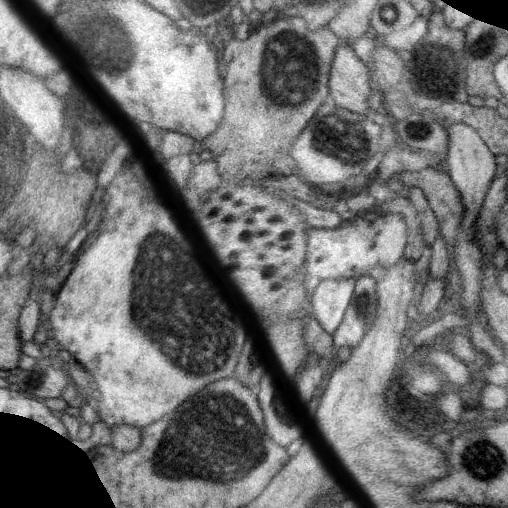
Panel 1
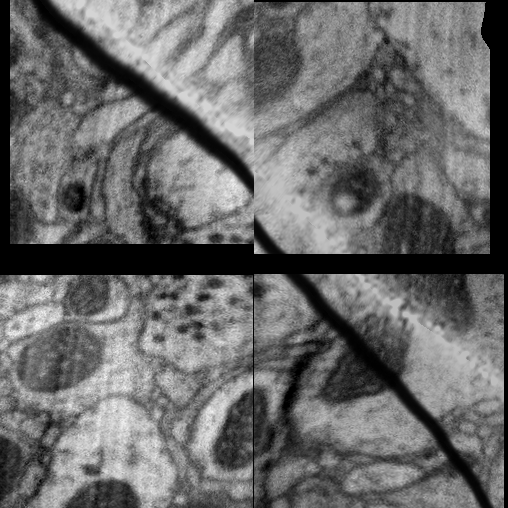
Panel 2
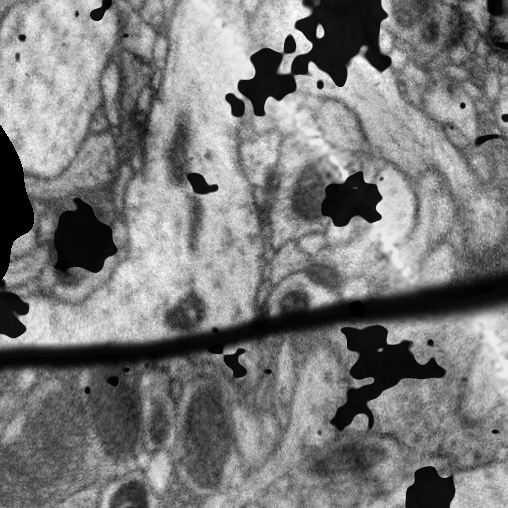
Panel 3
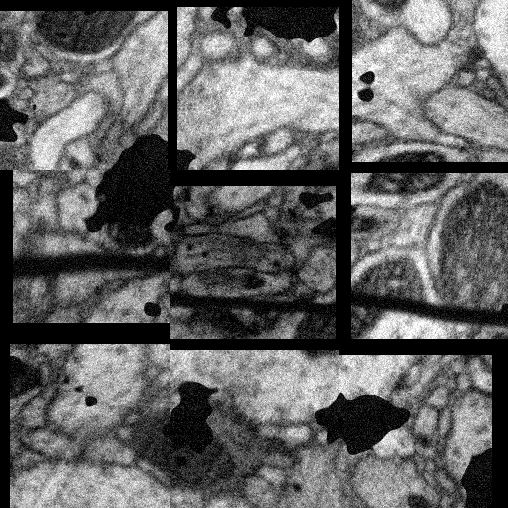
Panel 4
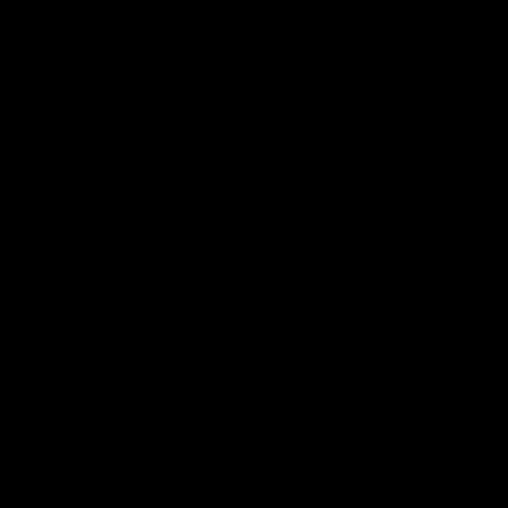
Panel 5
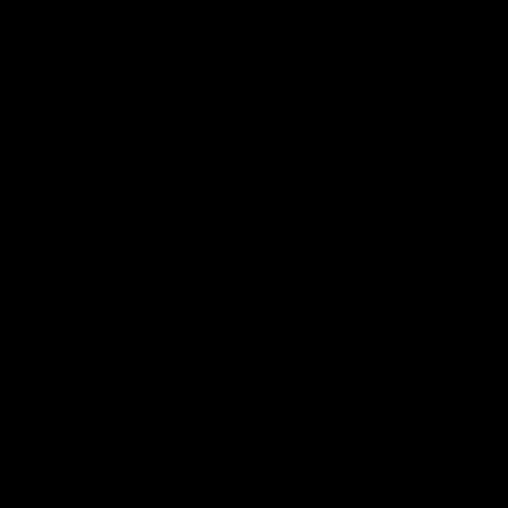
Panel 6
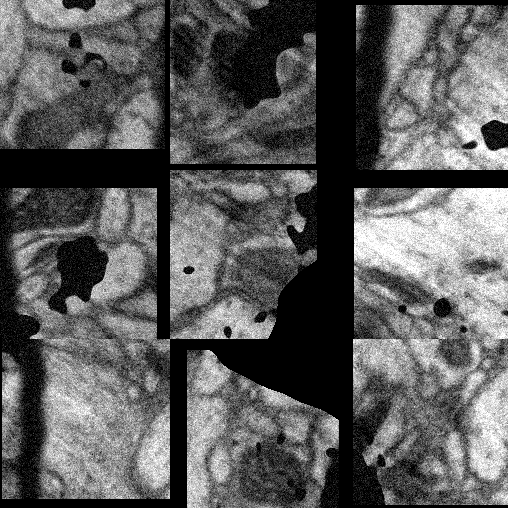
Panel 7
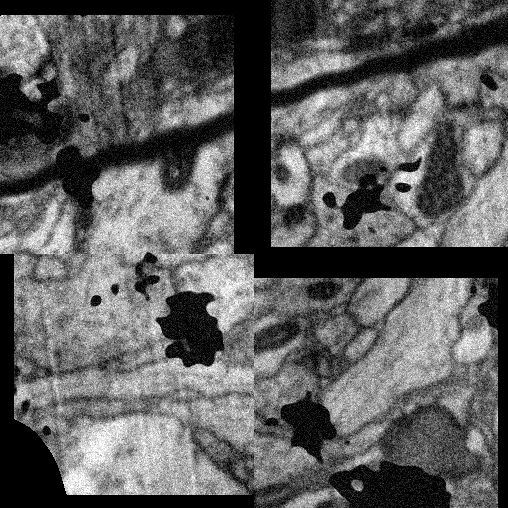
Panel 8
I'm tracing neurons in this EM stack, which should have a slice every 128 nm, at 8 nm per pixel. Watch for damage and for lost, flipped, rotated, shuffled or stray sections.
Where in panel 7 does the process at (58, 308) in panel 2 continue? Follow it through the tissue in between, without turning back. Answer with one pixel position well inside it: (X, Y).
(114, 212)

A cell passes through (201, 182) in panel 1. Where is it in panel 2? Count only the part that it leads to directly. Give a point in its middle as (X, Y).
(179, 390)

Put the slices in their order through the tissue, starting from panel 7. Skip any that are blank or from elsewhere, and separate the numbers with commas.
7, 3, 8, 4, 1, 2

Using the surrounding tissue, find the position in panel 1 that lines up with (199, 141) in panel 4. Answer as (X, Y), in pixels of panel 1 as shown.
(393, 242)

